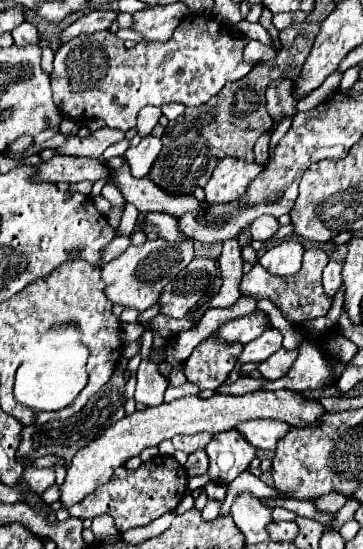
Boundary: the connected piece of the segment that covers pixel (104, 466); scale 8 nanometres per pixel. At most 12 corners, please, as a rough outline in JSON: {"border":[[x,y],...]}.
{"border":[[297,392],[183,396],[125,416],[67,468],[63,508],[175,434],[251,418],[311,426],[323,406]]}

